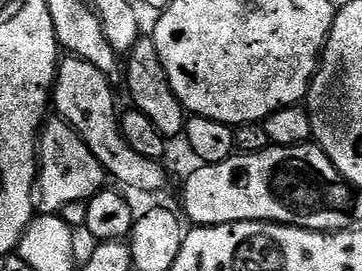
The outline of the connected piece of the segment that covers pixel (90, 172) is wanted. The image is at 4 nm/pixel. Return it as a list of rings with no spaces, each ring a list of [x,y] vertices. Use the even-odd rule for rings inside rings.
[[[53,116],[41,127],[37,144],[39,165],[35,183],[35,206],[42,214],[56,215],[62,206],[72,202],[88,202],[107,186],[105,169],[95,160],[91,148],[74,132],[72,126]]]

